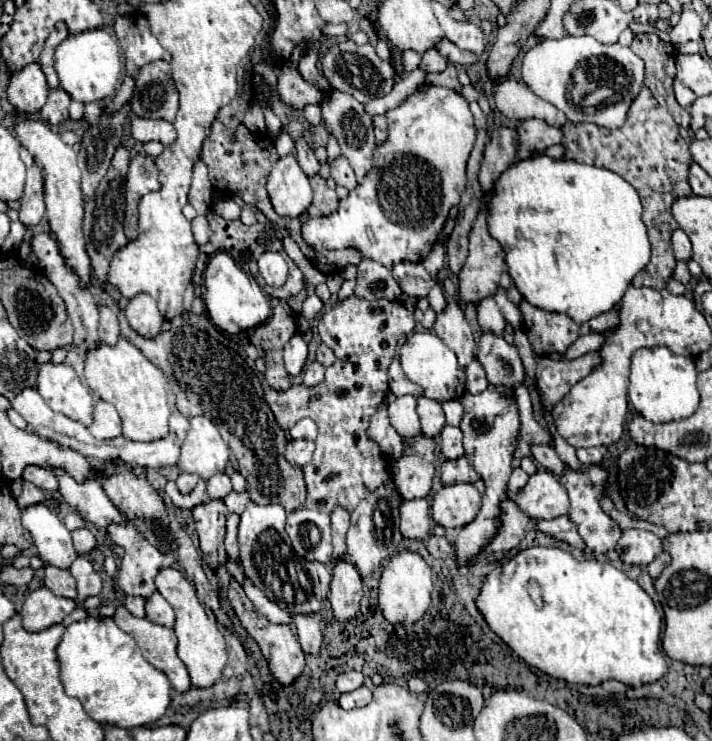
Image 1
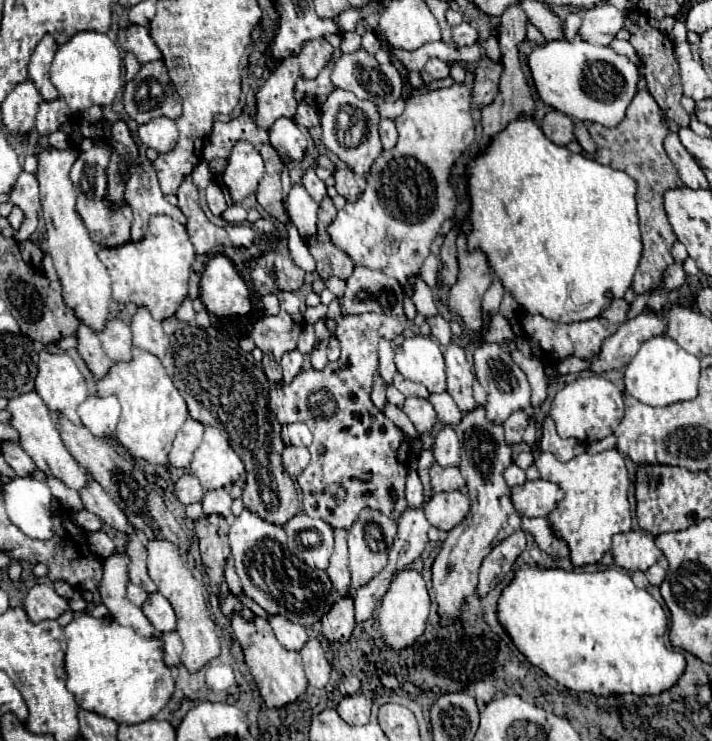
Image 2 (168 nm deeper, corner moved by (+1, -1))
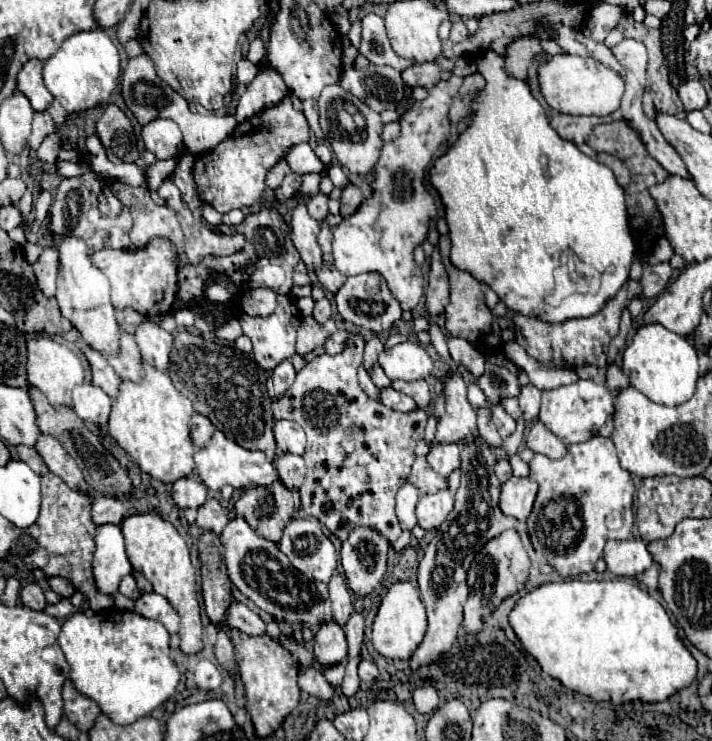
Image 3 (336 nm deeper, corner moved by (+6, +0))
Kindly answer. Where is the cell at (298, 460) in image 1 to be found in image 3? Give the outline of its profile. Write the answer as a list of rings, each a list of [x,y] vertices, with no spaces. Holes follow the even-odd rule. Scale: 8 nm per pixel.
[[[279,453],[277,471],[279,471],[279,481],[287,489],[299,489],[305,481],[305,463],[303,463],[303,457],[299,455]]]

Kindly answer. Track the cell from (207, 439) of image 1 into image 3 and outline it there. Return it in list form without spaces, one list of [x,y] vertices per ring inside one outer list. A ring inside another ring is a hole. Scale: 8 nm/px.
[[[215,431],[211,443],[195,453],[195,465],[201,481],[211,491],[221,491],[225,485],[231,485],[233,489],[249,489],[249,487],[267,487],[277,481],[277,467],[275,461],[269,461],[265,453],[251,451],[235,441],[229,441],[221,431]]]

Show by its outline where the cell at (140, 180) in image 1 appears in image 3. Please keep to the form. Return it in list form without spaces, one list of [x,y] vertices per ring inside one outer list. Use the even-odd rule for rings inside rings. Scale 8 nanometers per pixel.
[[[115,181],[115,183],[111,183],[111,191],[131,211],[131,217],[133,217],[131,241],[133,241],[133,245],[137,249],[143,249],[153,237],[167,237],[167,239],[173,241],[173,247],[175,247],[175,253],[177,253],[177,267],[183,267],[187,263],[187,257],[185,257],[185,251],[183,251],[183,231],[179,227],[175,213],[165,205],[155,205],[147,187],[131,187],[131,185],[125,185],[121,181]]]

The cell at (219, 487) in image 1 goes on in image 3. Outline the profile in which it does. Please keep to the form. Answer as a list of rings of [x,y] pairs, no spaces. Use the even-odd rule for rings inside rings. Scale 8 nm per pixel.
[[[209,499],[205,505],[199,507],[197,511],[197,525],[203,531],[213,531],[213,533],[221,533],[223,527],[227,525],[227,517],[223,513],[223,507],[217,499]]]

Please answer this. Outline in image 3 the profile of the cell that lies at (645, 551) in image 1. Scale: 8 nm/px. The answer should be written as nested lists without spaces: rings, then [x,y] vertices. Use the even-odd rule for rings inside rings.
[[[641,539],[609,541],[605,547],[607,571],[619,577],[639,577],[651,567],[653,557]]]

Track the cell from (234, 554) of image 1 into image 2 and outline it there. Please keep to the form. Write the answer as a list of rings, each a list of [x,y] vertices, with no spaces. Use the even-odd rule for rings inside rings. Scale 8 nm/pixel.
[[[228,558],[228,562],[226,562],[226,582],[228,582],[228,586],[230,586],[230,590],[232,590],[234,594],[242,592],[240,578],[238,578],[238,574],[236,574],[236,570],[234,570],[234,560],[232,560],[232,558]]]

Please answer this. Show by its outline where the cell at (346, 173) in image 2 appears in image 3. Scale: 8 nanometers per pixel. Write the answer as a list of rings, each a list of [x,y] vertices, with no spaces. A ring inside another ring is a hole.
[[[347,185],[343,189],[343,195],[341,195],[341,217],[353,215],[361,203],[363,203],[361,189],[355,185]]]

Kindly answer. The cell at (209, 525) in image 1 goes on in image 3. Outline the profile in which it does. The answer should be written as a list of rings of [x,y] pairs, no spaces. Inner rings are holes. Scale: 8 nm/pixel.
[[[207,531],[199,539],[199,561],[201,561],[201,587],[205,613],[217,627],[223,625],[229,605],[235,601],[231,595],[231,581],[221,555],[219,535]]]

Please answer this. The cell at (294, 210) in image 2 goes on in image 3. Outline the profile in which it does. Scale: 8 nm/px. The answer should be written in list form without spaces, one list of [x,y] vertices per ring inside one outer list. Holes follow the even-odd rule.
[[[299,203],[293,211],[293,221],[291,221],[291,237],[293,243],[301,255],[301,261],[307,265],[307,269],[319,269],[323,265],[321,257],[321,247],[317,243],[319,235],[319,223],[309,217],[307,207]]]

